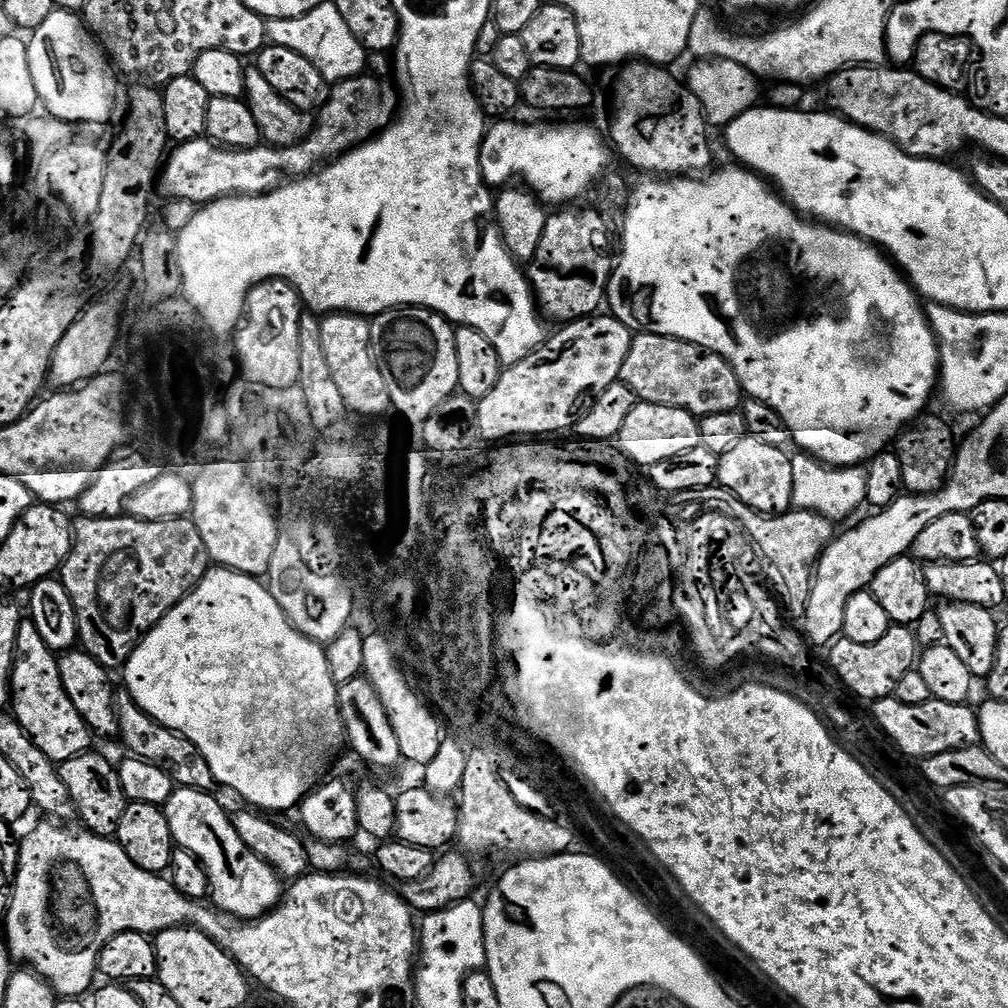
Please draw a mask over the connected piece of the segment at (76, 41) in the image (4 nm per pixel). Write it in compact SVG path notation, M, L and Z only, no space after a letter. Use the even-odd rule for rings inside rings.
M57 8L50 14L50 18L46 18L46 22L42 22L42 26L38 26L31 33L32 40L27 41L28 57L30 58L30 78L34 78L34 86L36 87L36 99L48 111L47 115L53 120L65 120L66 123L73 126L79 124L100 124L103 120L108 120L112 116L112 103L116 100L116 76L113 65L110 63L105 51L96 42L95 36L88 31L83 19L77 13L68 12L64 8Z

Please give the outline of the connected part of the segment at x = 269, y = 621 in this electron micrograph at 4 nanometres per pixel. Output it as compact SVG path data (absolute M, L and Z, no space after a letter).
M219 566L209 567L204 577L196 583L196 587L181 598L133 648L132 653L128 655L128 663L122 669L122 675L123 687L147 716L166 726L171 732L185 736L187 740L194 742L194 746L198 746L202 758L206 758L210 766L210 774L214 774L221 789L224 787L237 792L248 803L245 805L264 814L288 812L291 808L292 811L299 809L305 796L321 783L320 775L327 770L328 763L336 756L336 751L346 744L344 723L338 706L338 686L330 674L327 651L291 624L269 589L255 576L243 576L240 572L231 572L228 568Z

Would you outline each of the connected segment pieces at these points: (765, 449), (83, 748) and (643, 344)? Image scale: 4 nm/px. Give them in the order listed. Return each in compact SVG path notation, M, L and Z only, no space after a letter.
M747 435L742 442L738 442L738 446L734 446L734 450L719 457L716 479L723 491L764 516L778 516L793 507L794 470L792 456L785 449L766 446Z
M21 619L20 628L16 632L16 655L12 658L12 678L10 681L10 708L14 713L17 722L26 730L26 734L50 758L53 762L63 762L81 756L83 752L89 751L90 742L93 743L94 737L89 732L86 722L74 710L74 702L66 694L62 686L62 678L58 674L58 656L52 651L46 642L42 642L42 634L38 634L38 626L34 626L31 619Z
M653 332L633 335L630 354L626 354L626 362L622 362L619 383L630 386L630 390L641 404L670 406L678 410L686 410L697 418L710 414L735 412L742 404L742 389L738 382L738 374L734 374L732 367L721 356L697 344Z

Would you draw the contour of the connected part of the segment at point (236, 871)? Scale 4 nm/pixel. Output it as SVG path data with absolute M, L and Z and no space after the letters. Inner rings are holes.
M177 787L163 805L170 822L172 839L177 845L199 858L208 875L210 900L223 915L240 922L258 920L271 912L282 899L281 877L258 854L254 854L238 838L231 815L215 800L212 792Z

